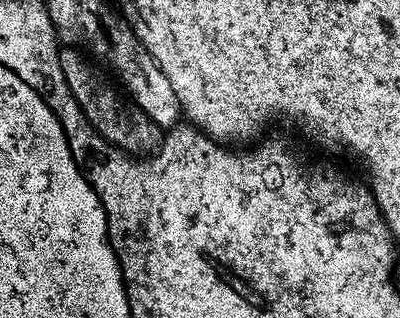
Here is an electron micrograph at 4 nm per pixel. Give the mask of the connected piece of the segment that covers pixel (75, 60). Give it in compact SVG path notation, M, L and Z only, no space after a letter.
M65 46L59 51L62 75L91 126L115 149L122 150L125 154L147 156L158 150L163 142L164 129L134 102L125 98L123 100L119 96L120 91L117 88L116 91L105 81L86 57L88 55L78 47Z

